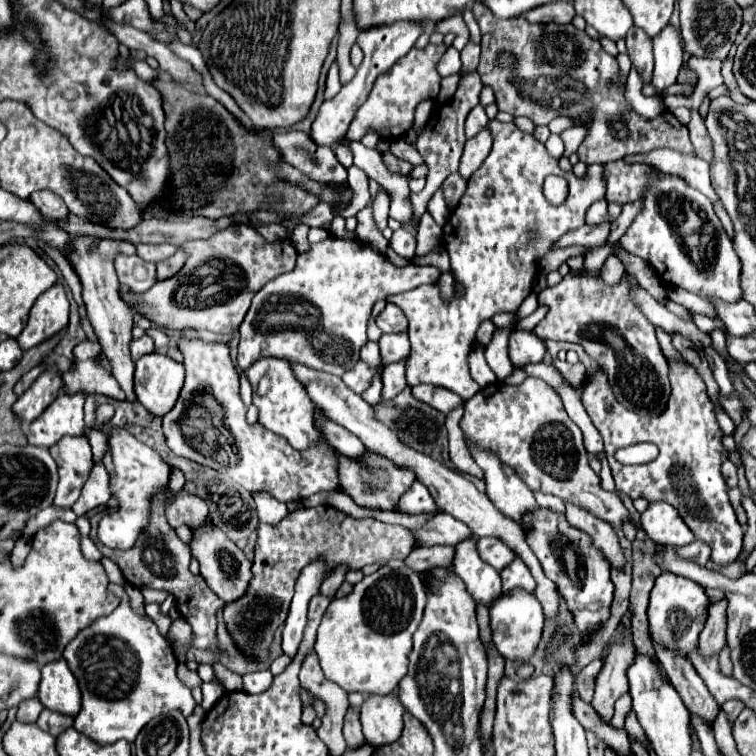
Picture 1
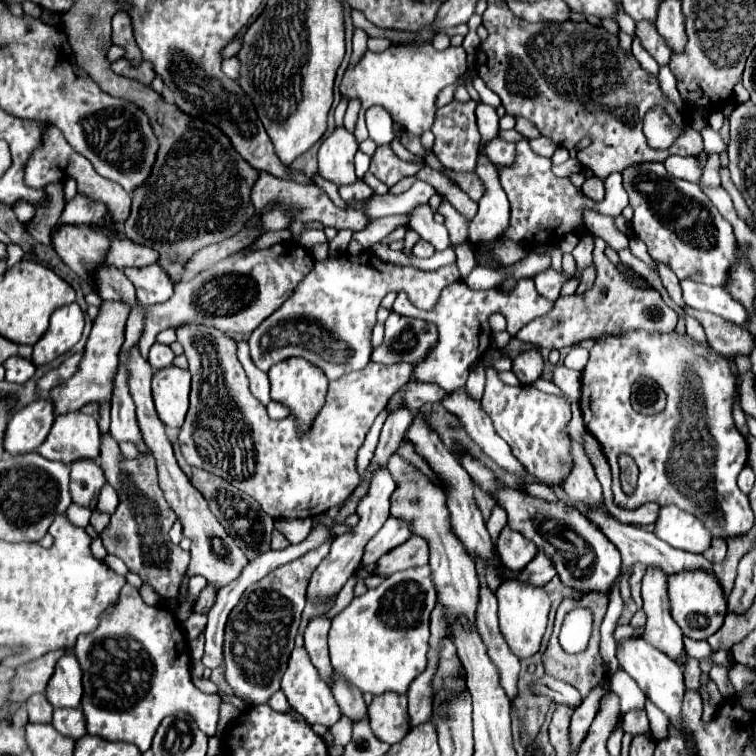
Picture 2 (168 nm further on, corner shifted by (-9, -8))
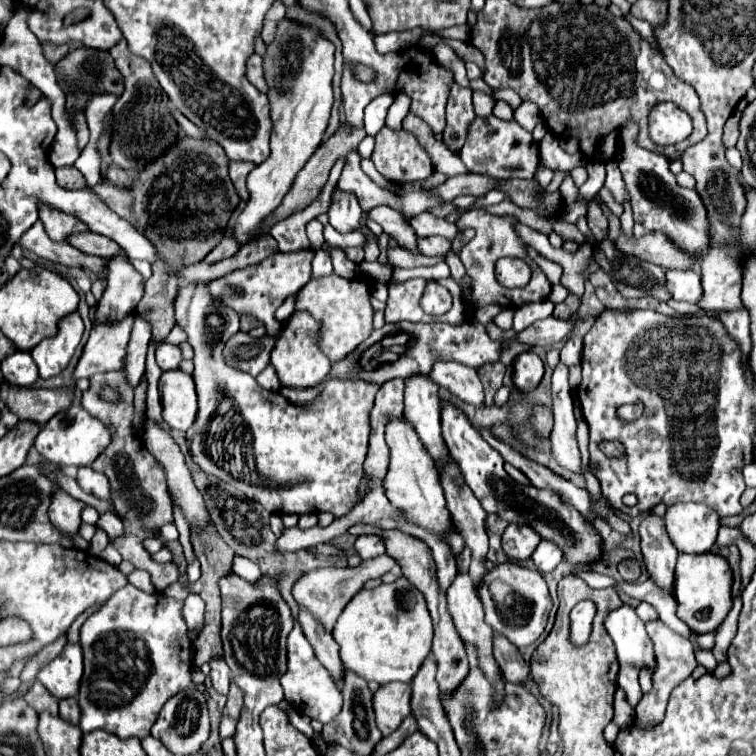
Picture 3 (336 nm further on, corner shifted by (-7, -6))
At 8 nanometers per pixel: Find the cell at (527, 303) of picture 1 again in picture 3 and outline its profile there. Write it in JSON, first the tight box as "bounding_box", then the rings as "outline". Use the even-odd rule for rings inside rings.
{"bounding_box":[493,309,513,331],"outline":[[[503,309],[503,311],[493,319],[493,323],[495,323],[499,329],[503,329],[503,331],[511,329],[511,325],[513,325],[513,311]]]}

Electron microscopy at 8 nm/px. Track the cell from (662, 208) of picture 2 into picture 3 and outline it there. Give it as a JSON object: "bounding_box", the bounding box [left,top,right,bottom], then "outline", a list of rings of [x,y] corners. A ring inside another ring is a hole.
{"bounding_box":[615,119,707,253],"outline":[[[629,119],[619,133],[617,155],[615,161],[623,173],[625,189],[629,193],[629,201],[633,207],[635,221],[641,223],[647,231],[663,231],[667,233],[683,251],[691,253],[707,253],[707,211],[703,201],[699,199],[695,189],[683,189],[677,185],[675,175],[669,171],[669,161],[665,155],[643,149],[637,145],[639,123]]]}

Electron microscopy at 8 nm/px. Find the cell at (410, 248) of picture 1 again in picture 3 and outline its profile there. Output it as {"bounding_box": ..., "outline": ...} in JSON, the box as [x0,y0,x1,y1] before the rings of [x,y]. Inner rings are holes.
{"bounding_box":[419,237,451,255],"outline":[[[427,237],[427,239],[419,239],[419,249],[423,255],[445,255],[451,249],[451,241],[443,239],[443,237]]]}

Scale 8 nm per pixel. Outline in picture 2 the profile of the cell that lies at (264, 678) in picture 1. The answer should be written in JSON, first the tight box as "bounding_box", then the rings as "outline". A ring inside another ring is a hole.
{"bounding_box":[267,691,289,711],"outline":[[[283,691],[273,693],[267,703],[269,703],[269,707],[275,709],[275,711],[287,711],[287,709],[289,709],[289,703],[287,703],[287,697],[283,695]]]}

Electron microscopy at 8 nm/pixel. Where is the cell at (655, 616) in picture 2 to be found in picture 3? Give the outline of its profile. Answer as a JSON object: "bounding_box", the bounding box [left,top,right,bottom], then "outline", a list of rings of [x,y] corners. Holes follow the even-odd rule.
{"bounding_box":[639,515,679,587],"outline":[[[647,515],[639,525],[639,535],[645,567],[651,573],[651,579],[663,587],[671,587],[679,551],[665,531],[663,517]]]}

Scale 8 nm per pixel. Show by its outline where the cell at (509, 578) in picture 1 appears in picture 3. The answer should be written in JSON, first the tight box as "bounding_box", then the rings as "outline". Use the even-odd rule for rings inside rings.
{"bounding_box":[533,539,563,573],"outline":[[[543,539],[533,553],[533,561],[541,573],[551,573],[563,559],[563,551],[557,543]]]}

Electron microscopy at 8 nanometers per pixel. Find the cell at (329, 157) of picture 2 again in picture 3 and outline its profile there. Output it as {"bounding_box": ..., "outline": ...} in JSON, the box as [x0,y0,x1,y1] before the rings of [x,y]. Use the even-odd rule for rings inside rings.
{"bounding_box":[327,191,363,233],"outline":[[[333,191],[333,203],[327,215],[329,215],[329,223],[339,233],[351,233],[359,229],[363,211],[359,203],[355,203],[355,195],[341,195],[341,191]]]}

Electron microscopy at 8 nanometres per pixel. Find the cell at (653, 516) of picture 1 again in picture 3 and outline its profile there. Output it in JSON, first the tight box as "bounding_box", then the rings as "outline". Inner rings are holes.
{"bounding_box":[665,503,719,553],"outline":[[[677,503],[667,507],[665,525],[681,553],[707,553],[717,539],[719,515],[705,505]]]}

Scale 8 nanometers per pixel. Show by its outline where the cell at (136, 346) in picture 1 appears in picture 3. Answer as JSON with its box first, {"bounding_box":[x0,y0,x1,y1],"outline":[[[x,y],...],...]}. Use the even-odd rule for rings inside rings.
{"bounding_box":[157,343,181,371],"outline":[[[161,343],[157,347],[157,365],[161,367],[161,371],[173,371],[179,367],[181,363],[181,349],[177,345],[171,343]]]}

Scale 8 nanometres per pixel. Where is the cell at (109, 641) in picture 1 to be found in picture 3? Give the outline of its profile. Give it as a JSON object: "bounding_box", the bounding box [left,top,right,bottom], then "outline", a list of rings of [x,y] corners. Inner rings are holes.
{"bounding_box":[77,585,207,739],"outline":[[[125,585],[83,623],[79,643],[83,647],[85,673],[77,693],[77,703],[81,707],[79,727],[83,729],[83,733],[103,729],[117,735],[119,739],[143,739],[149,735],[149,729],[155,723],[163,703],[171,695],[179,693],[183,687],[199,687],[199,691],[207,695],[203,685],[195,685],[191,681],[191,639],[187,635],[187,625],[181,609],[183,601],[177,601],[163,593],[145,593],[133,585]]]}

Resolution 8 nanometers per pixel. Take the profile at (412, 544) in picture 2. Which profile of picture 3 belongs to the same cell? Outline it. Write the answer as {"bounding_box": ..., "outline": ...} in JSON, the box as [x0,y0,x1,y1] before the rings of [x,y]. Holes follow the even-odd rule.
{"bounding_box":[291,555,397,631],"outline":[[[379,555],[369,561],[361,561],[357,567],[317,567],[307,571],[303,577],[299,577],[291,589],[295,601],[303,607],[307,607],[329,631],[333,629],[339,613],[345,609],[345,605],[351,601],[351,597],[361,591],[363,583],[367,579],[377,579],[387,571],[395,571],[397,563],[389,555]]]}

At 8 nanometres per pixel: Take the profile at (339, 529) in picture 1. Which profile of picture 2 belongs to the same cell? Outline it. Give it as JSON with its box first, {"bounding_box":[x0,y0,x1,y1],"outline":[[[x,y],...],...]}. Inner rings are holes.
{"bounding_box":[225,537,333,709],"outline":[[[333,537],[299,559],[273,569],[261,581],[245,589],[241,601],[229,613],[225,627],[225,679],[235,689],[235,695],[243,699],[245,709],[267,703],[267,699],[279,689],[285,665],[295,647],[309,577],[329,553],[331,543]]]}

